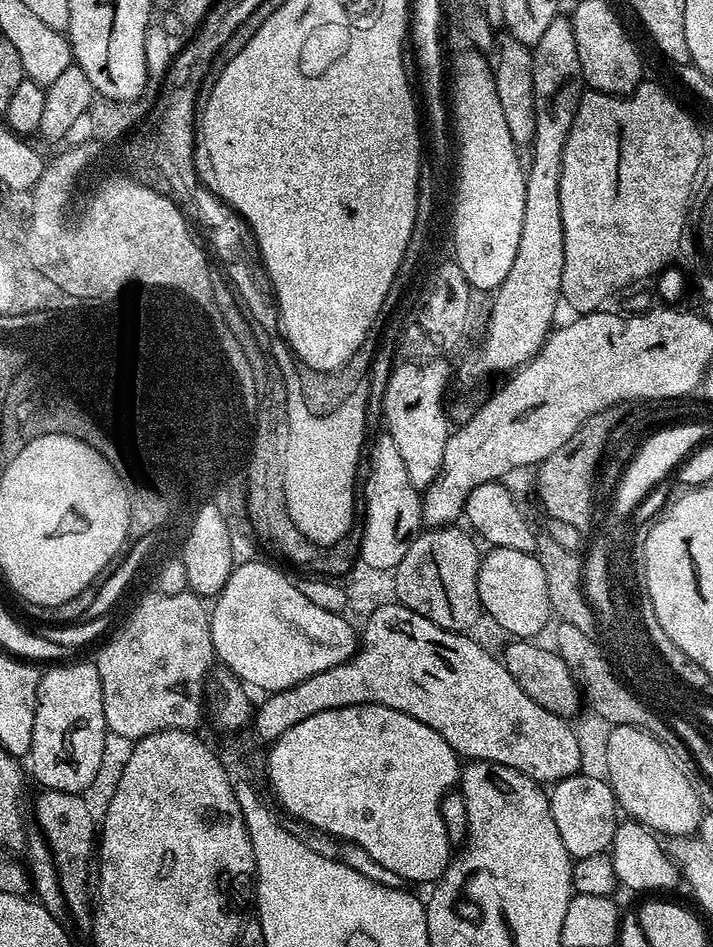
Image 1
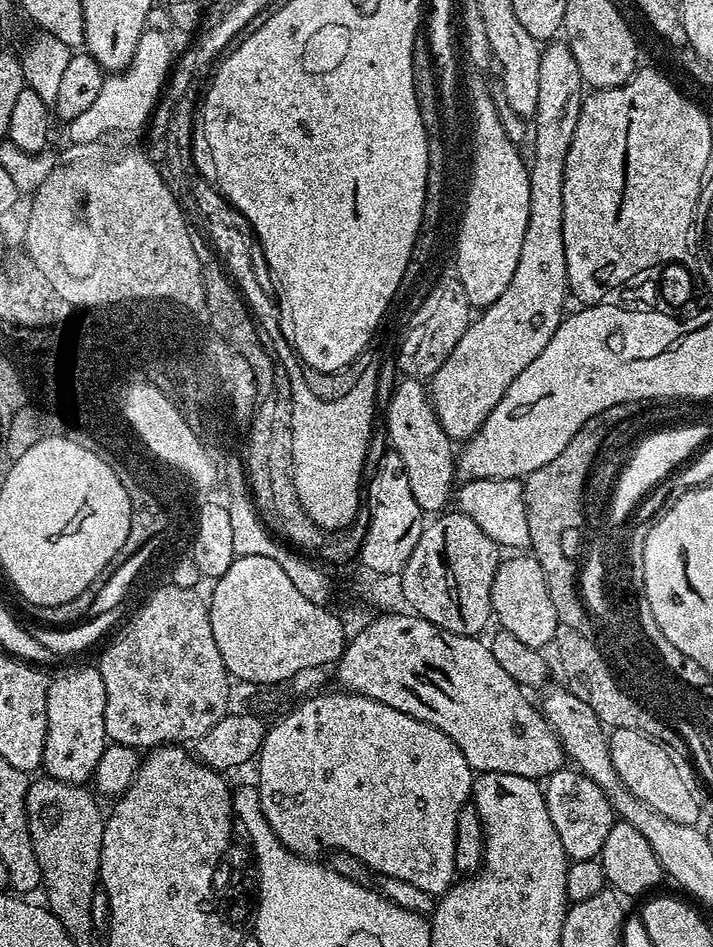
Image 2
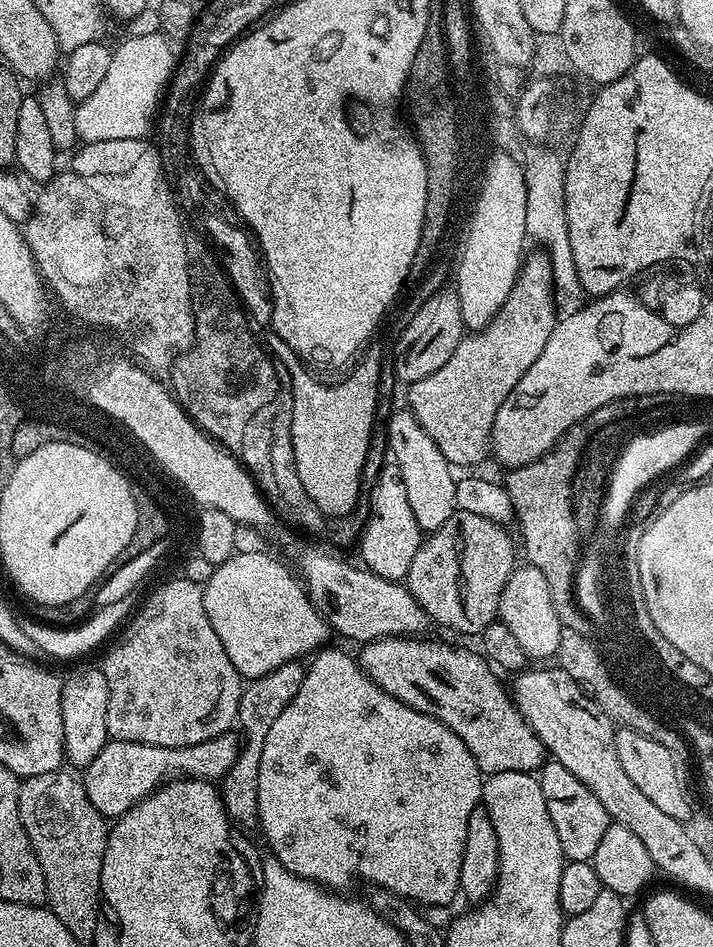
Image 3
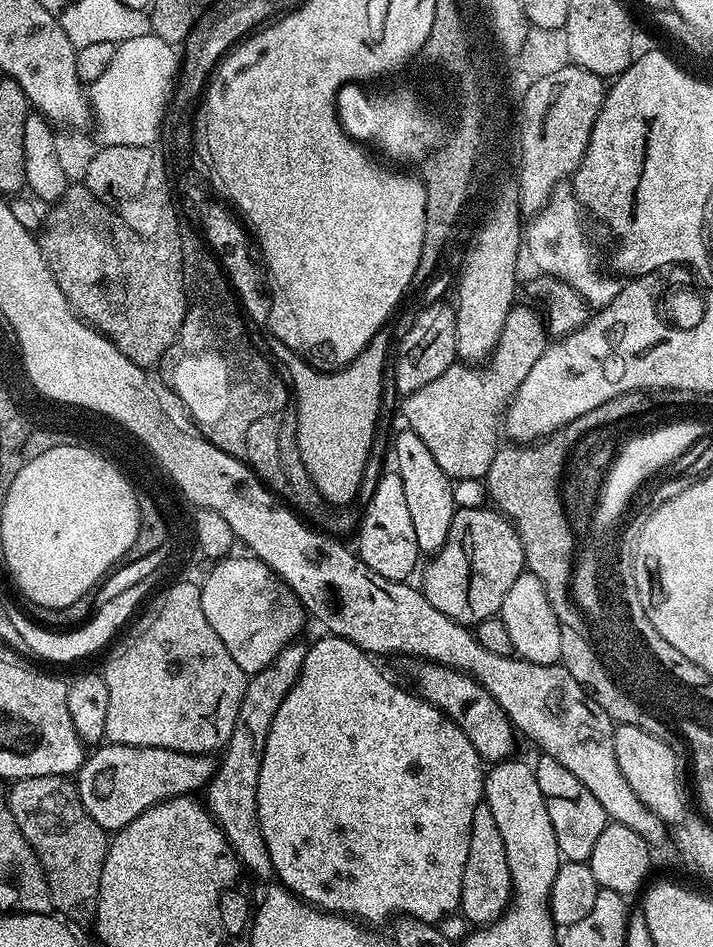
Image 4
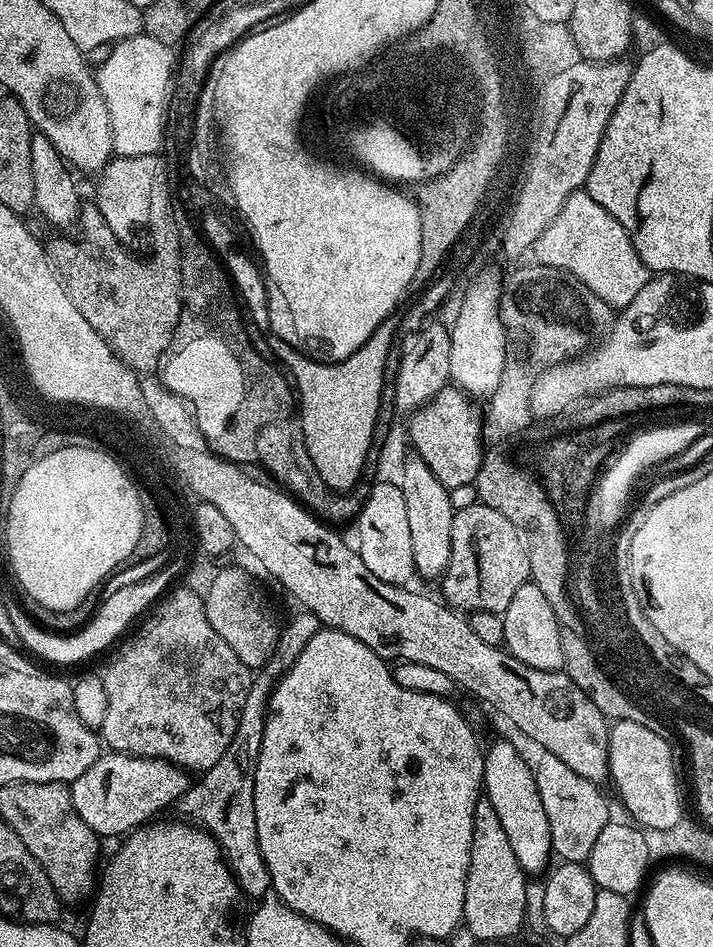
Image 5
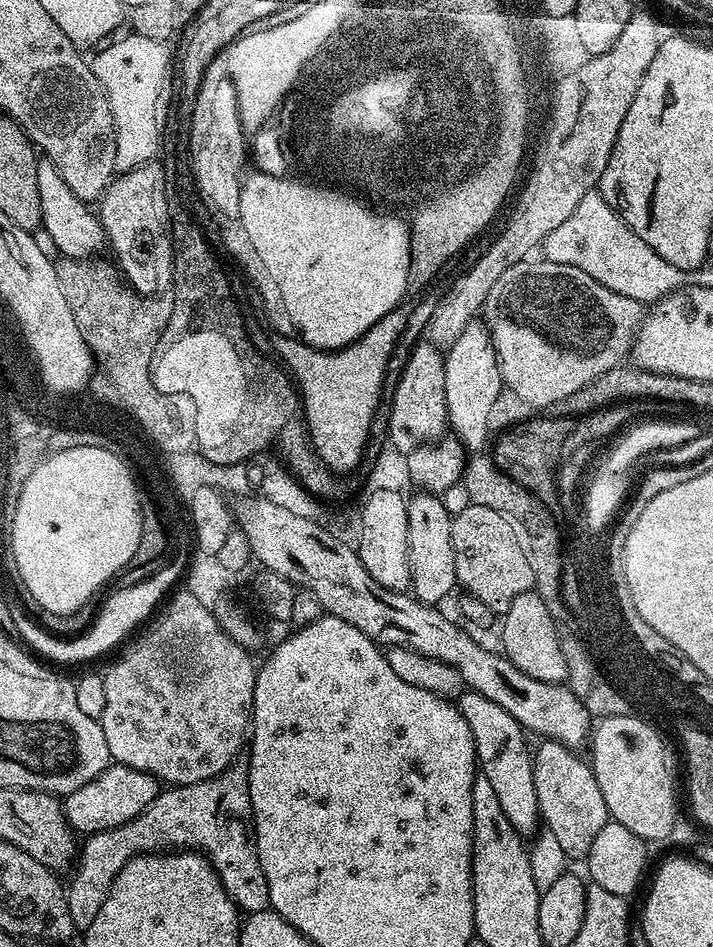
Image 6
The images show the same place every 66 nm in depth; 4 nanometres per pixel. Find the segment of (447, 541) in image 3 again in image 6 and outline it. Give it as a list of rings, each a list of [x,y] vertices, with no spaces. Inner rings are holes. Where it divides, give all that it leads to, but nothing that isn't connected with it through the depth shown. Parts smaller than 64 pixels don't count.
[[[470,503],[468,508],[452,517],[452,541],[457,581],[465,584],[471,595],[482,598],[492,613],[507,612],[518,594],[533,591],[534,574],[505,513]]]

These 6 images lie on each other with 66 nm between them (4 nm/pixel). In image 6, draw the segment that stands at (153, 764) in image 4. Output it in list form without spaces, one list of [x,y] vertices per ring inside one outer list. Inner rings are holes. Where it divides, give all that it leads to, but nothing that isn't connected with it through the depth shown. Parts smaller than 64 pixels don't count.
[[[112,762],[106,770],[102,770],[102,774],[98,774],[98,778],[86,782],[86,786],[80,786],[78,790],[63,797],[62,803],[72,831],[77,834],[91,834],[130,822],[135,816],[142,814],[142,810],[146,810],[150,802],[154,802],[161,790],[161,781],[149,772]]]

